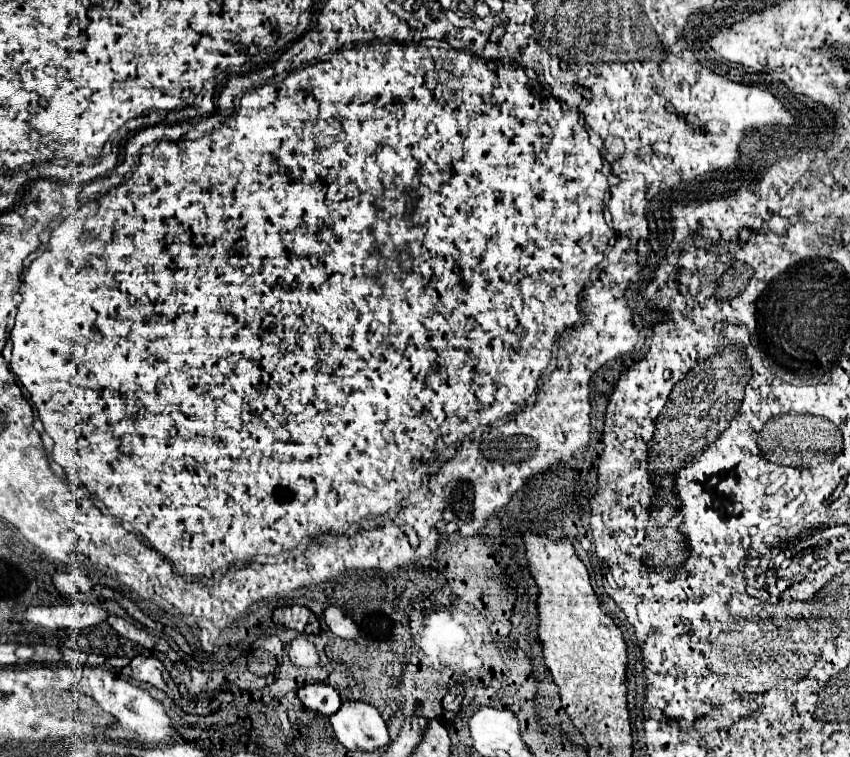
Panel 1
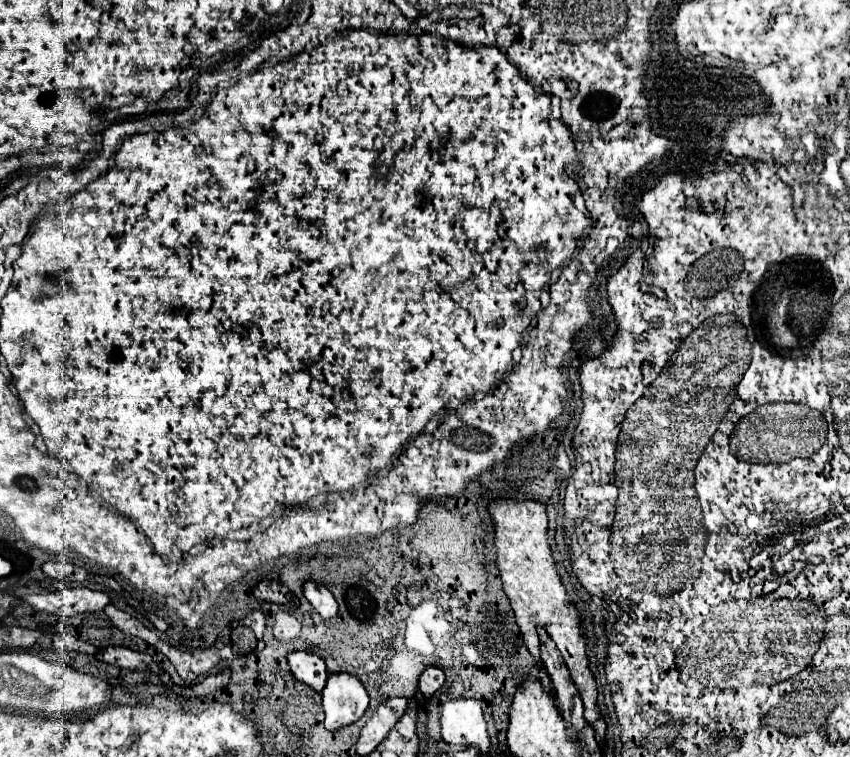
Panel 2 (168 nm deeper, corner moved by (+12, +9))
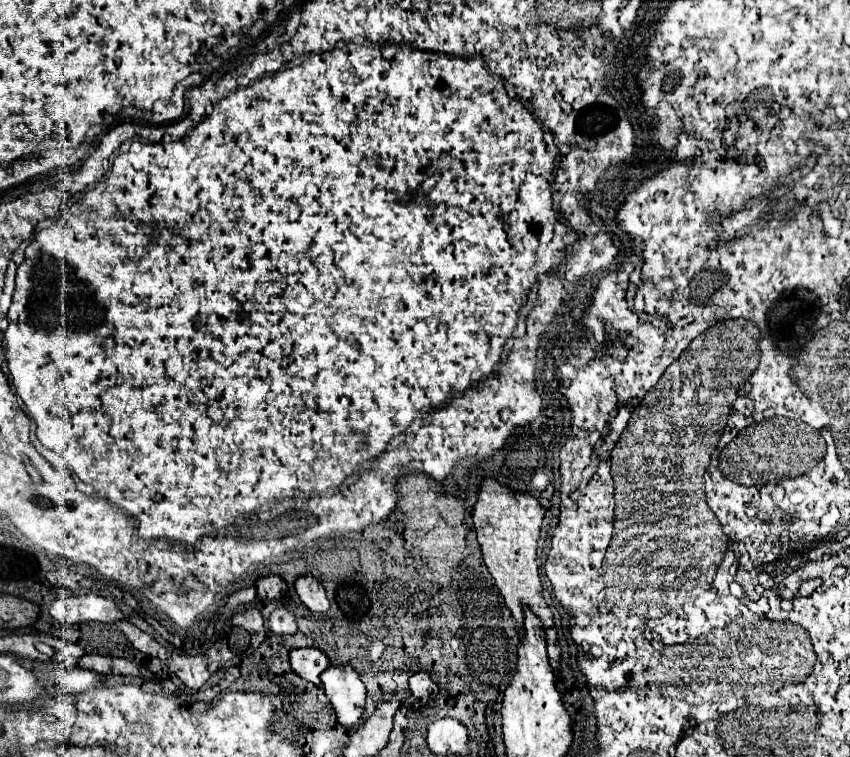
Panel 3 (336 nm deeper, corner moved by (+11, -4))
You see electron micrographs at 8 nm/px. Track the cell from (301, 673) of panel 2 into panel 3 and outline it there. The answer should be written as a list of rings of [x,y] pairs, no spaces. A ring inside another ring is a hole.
[[[303,647],[303,649],[293,649],[289,657],[291,657],[291,667],[299,677],[311,681],[313,685],[321,685],[319,675],[329,667],[329,659],[323,651],[315,647]]]

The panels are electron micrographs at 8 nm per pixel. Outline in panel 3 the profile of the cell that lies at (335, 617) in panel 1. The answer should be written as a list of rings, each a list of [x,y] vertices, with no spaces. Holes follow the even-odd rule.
[[[311,575],[297,577],[295,591],[297,591],[299,599],[307,605],[307,609],[311,609],[313,613],[325,613],[329,609],[329,599],[325,595],[325,589],[315,577],[311,577]]]

